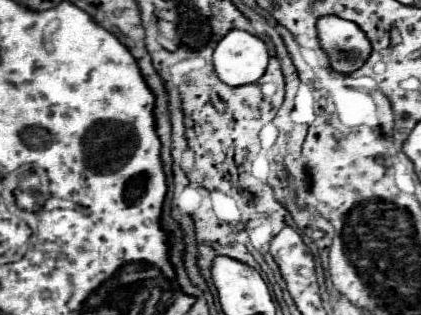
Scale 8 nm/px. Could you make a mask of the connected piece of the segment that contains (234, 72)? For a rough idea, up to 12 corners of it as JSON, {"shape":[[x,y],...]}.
{"shape":[[229,30],[213,52],[217,76],[251,84],[267,68],[267,46]]}

